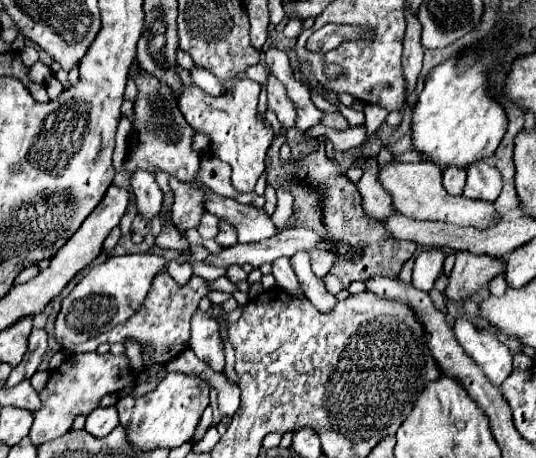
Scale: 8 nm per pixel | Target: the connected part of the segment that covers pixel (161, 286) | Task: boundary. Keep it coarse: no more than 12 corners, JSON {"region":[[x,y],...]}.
{"region":[[153,280],[127,322],[67,348],[87,352],[103,342],[151,344],[167,364],[189,346],[189,320],[209,282]]}

